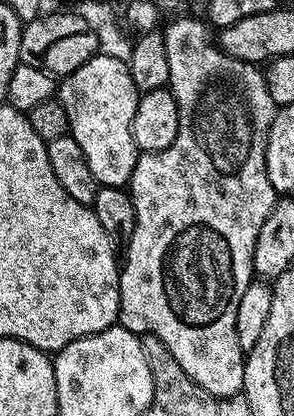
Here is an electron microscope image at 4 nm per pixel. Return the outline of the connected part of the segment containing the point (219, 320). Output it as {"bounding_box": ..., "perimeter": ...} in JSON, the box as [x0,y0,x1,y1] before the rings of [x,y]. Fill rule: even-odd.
{"bounding_box":[118,18,277,400],"perimeter":[[[202,18],[175,19],[167,27],[167,32],[161,38],[161,44],[166,51],[168,63],[169,90],[179,114],[179,128],[173,145],[164,151],[154,151],[151,155],[140,154],[131,174],[129,194],[135,210],[133,233],[126,240],[127,256],[122,256],[119,269],[119,317],[118,326],[129,329],[140,337],[152,335],[165,345],[165,349],[177,361],[184,373],[196,383],[208,396],[215,395],[216,400],[228,399],[237,395],[243,389],[243,365],[245,355],[237,345],[235,337],[235,318],[237,305],[241,301],[241,293],[253,282],[252,263],[254,247],[261,227],[274,210],[277,202],[277,192],[267,176],[267,138],[269,129],[275,120],[277,110],[273,97],[269,97],[266,74],[256,64],[246,63],[225,53],[219,46],[212,28]]]}

